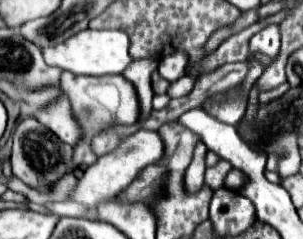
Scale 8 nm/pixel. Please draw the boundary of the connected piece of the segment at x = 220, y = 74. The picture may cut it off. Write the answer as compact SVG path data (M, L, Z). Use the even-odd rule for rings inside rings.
M234 62L234 64L224 64L208 74L202 74L196 84L194 90L178 100L170 100L170 104L164 110L154 110L152 116L140 124L140 128L148 128L148 130L158 130L164 122L172 122L178 120L186 110L192 108L200 108L202 102L208 98L208 94L218 94L224 92L232 86L238 86L246 74L250 70L248 62Z

